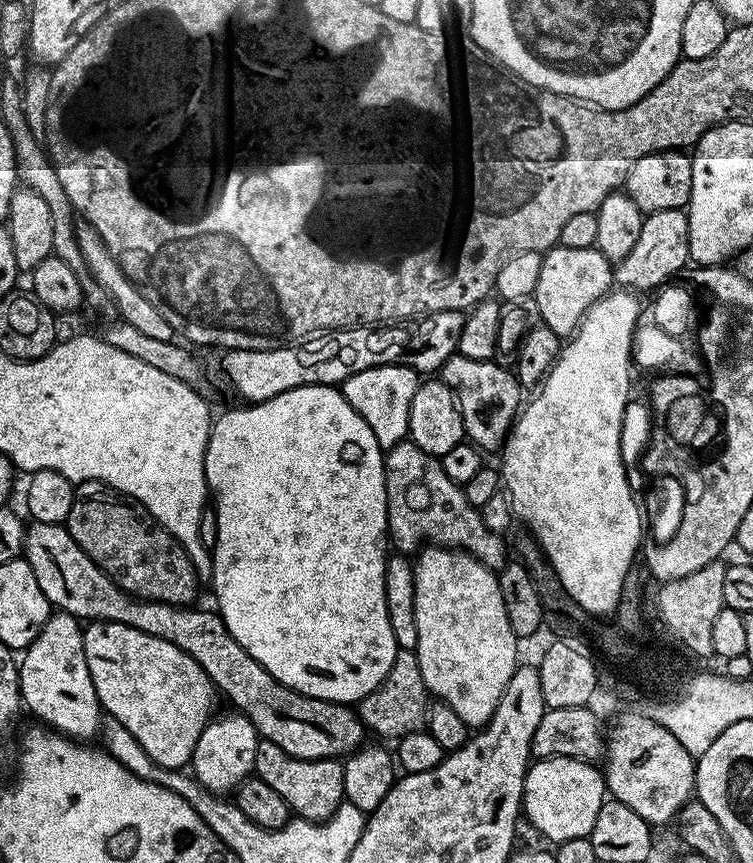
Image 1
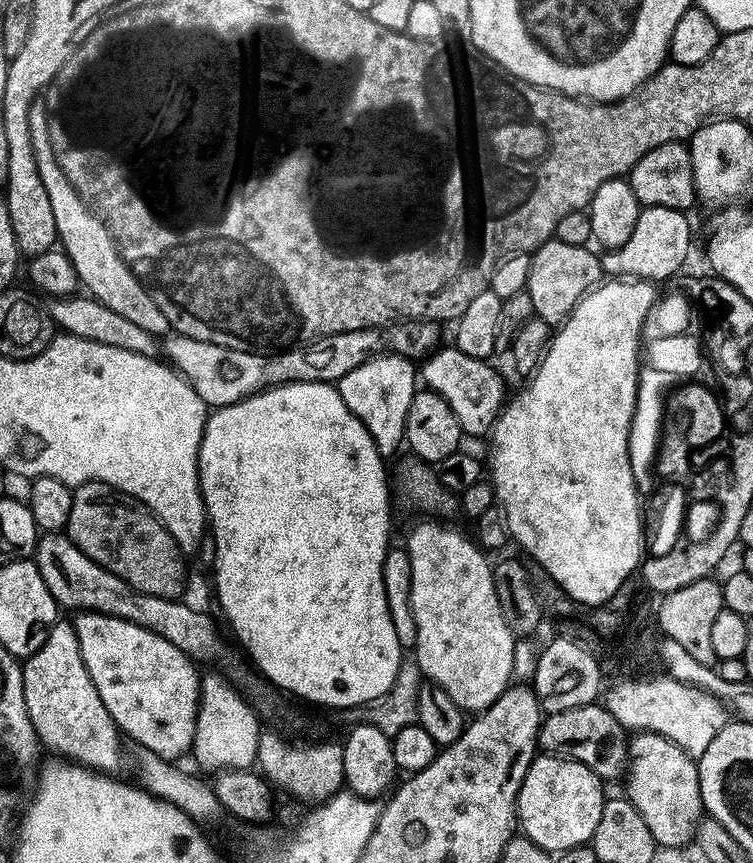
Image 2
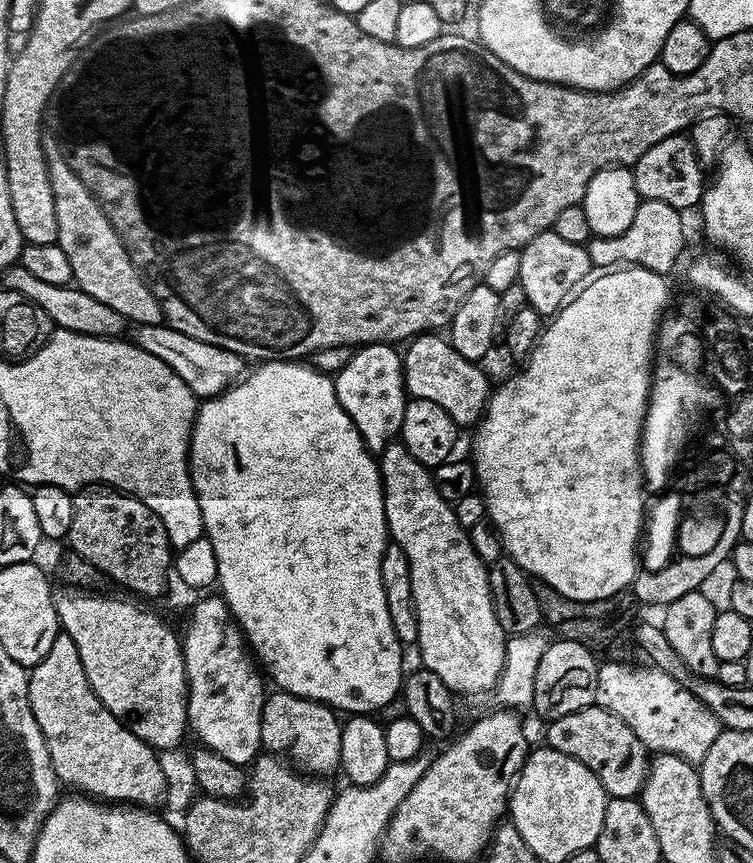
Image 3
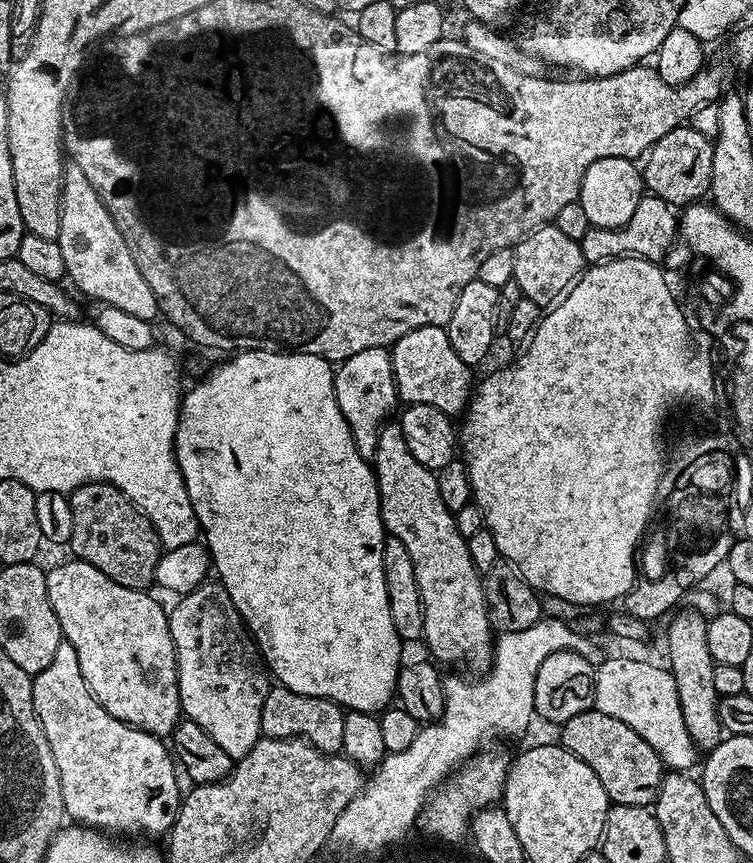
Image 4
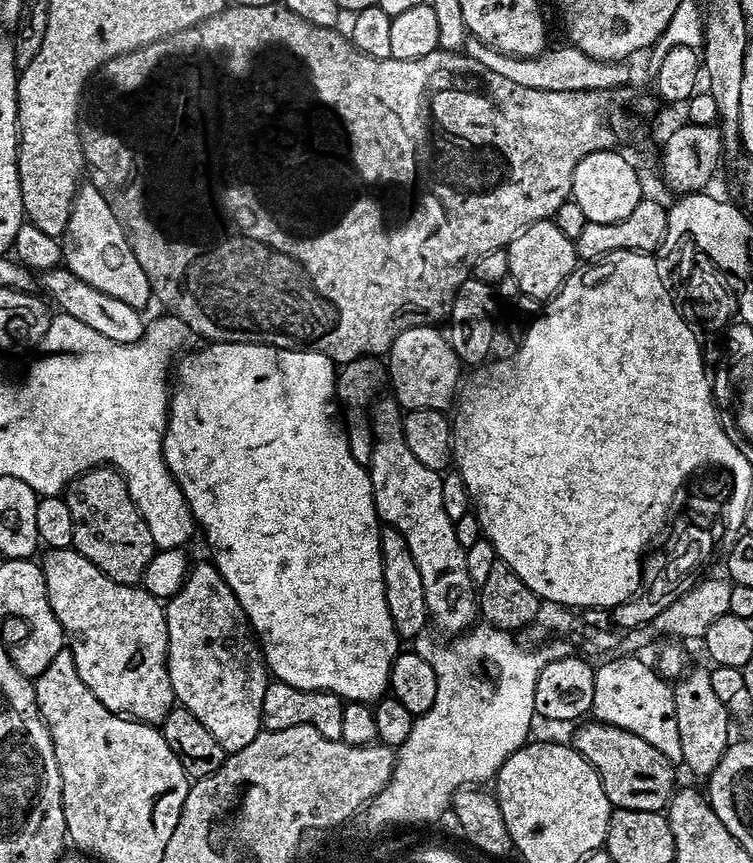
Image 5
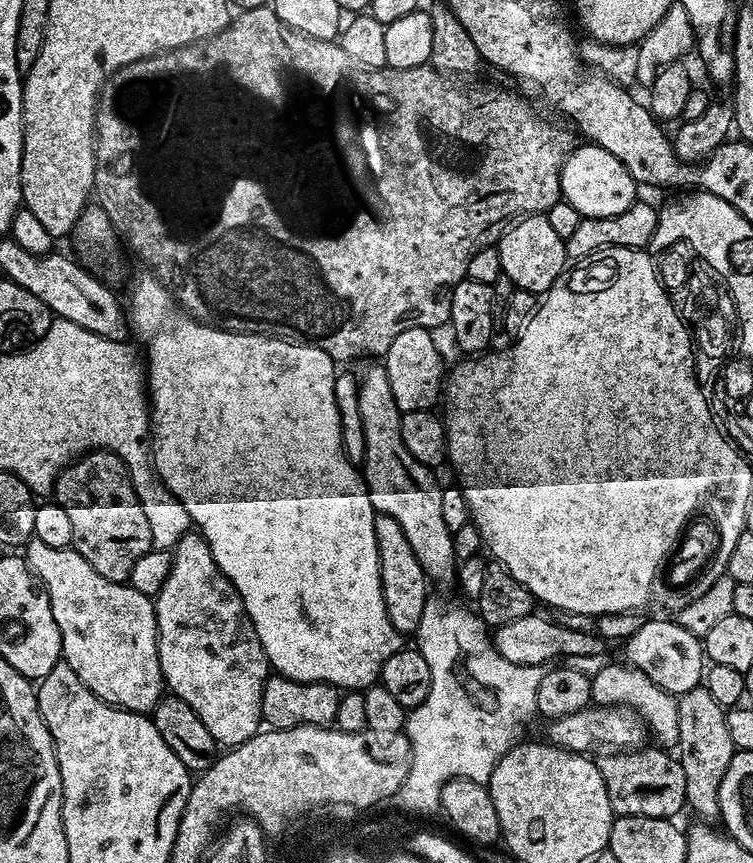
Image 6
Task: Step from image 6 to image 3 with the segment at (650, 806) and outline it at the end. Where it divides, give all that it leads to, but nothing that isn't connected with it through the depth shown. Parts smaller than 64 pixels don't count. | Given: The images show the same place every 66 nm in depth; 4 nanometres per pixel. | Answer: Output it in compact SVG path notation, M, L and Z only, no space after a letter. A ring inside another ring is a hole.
M591 704L588 708L574 710L574 714L562 714L562 718L547 721L547 747L558 750L562 754L570 754L570 758L578 758L595 774L598 782L602 782L609 797L636 798L644 789L648 777L650 753L643 742L618 718L618 714L610 714L610 710Z

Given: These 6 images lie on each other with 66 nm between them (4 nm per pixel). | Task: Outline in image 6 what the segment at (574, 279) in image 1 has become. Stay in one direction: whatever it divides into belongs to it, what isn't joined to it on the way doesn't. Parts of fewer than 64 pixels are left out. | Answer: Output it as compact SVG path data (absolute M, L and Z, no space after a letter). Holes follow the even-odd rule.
M533 214L519 217L511 226L505 227L499 241L500 270L503 276L521 292L543 294L563 276L569 263L564 239L550 227L547 215Z

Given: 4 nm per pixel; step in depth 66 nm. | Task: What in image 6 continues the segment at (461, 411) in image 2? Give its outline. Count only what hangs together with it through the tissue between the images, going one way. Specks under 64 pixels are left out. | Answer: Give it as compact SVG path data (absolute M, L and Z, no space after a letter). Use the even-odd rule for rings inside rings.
M426 328L402 330L394 342L390 342L390 350L385 352L382 363L386 370L386 378L390 382L390 391L394 394L394 402L398 410L405 412L423 412L439 401L446 383L446 367L440 357L440 348L431 331Z

